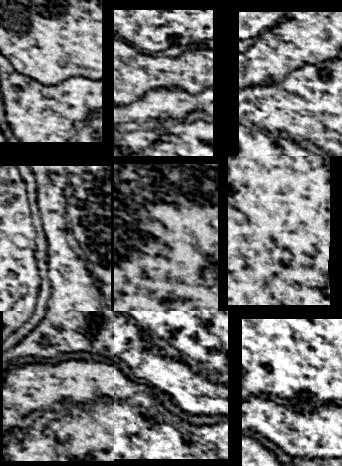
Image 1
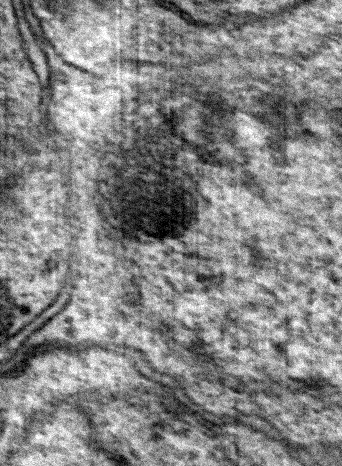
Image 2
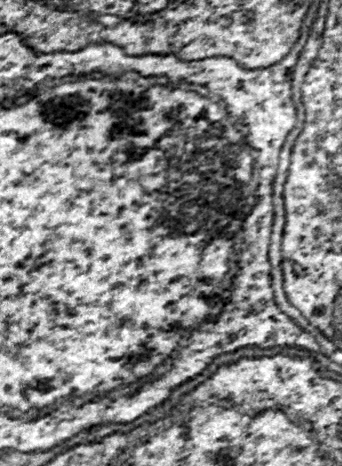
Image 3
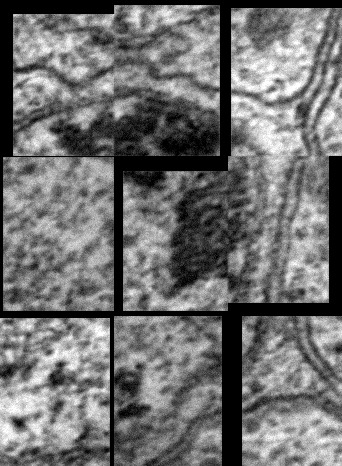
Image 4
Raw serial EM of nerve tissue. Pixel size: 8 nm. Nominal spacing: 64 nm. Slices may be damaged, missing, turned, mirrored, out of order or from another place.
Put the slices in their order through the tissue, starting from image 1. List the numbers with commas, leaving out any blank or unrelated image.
1, 2, 3, 4

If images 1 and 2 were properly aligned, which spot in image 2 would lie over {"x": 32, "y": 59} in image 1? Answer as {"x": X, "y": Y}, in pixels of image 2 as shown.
{"x": 84, "y": 51}

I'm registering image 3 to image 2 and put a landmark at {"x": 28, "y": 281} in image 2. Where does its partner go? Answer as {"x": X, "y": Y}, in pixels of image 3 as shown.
{"x": 313, "y": 281}

